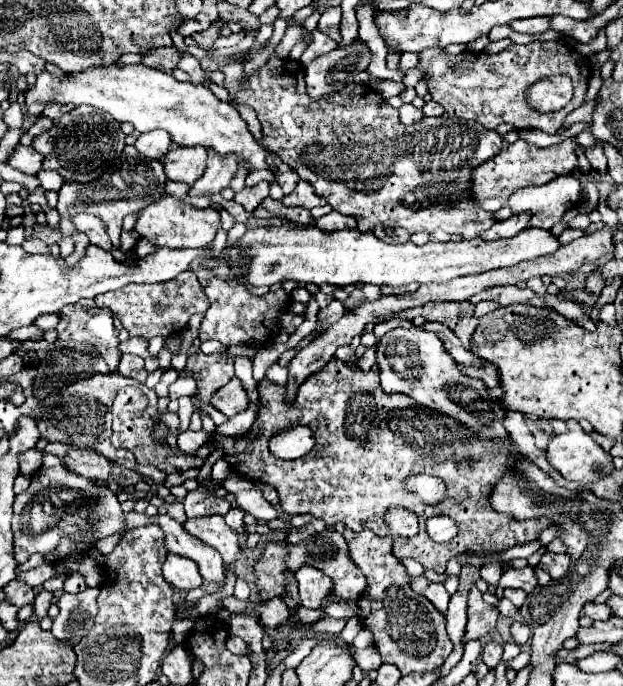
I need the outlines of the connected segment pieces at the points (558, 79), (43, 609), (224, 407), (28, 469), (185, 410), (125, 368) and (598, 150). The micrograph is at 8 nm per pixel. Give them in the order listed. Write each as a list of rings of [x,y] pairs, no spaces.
[[[555,76],[535,82],[529,88],[529,104],[539,112],[555,112],[561,110],[573,96],[573,86],[567,76]]]
[[[41,590],[41,592],[37,594],[33,608],[35,608],[35,614],[37,614],[39,620],[47,616],[47,610],[49,610],[49,606],[51,606],[51,598],[53,598],[53,594],[51,594],[51,592],[45,592],[45,590]]]
[[[233,378],[229,384],[221,386],[213,398],[211,398],[211,406],[217,408],[219,412],[223,412],[227,418],[247,410],[249,406],[249,398],[247,398],[247,392],[243,390],[239,378]]]
[[[31,448],[31,450],[23,452],[23,454],[19,454],[17,458],[19,458],[19,474],[31,476],[39,468],[39,462],[43,460],[43,452]]]
[[[179,398],[179,420],[181,420],[181,426],[179,426],[179,432],[187,430],[189,422],[191,422],[191,414],[193,414],[193,400],[191,398]]]
[[[123,354],[121,360],[119,360],[119,366],[117,366],[117,372],[119,372],[121,376],[135,378],[135,380],[139,380],[141,384],[145,384],[145,380],[147,380],[147,370],[143,368],[143,358],[141,358],[141,356]]]
[[[601,146],[587,148],[587,150],[585,150],[585,156],[587,156],[587,160],[591,162],[591,168],[599,170],[597,176],[607,176],[607,158],[605,158]]]

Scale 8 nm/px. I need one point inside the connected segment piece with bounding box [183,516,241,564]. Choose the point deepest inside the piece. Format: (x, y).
(212, 530)

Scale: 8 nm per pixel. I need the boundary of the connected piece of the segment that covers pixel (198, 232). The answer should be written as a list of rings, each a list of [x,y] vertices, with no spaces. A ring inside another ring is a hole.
[[[165,196],[149,204],[147,208],[143,208],[135,226],[135,230],[145,240],[157,246],[167,246],[167,248],[207,248],[213,242],[219,228],[221,228],[219,212],[215,212],[213,208],[197,210],[197,208],[181,204],[179,200],[171,196]]]

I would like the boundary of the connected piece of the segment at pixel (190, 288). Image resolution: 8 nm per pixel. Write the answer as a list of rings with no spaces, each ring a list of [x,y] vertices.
[[[189,270],[181,272],[175,280],[169,282],[127,284],[124,287],[107,294],[99,294],[99,298],[95,298],[95,304],[99,308],[109,308],[115,316],[119,316],[123,326],[129,330],[129,336],[139,336],[145,340],[153,336],[167,338],[181,332],[195,312],[205,312],[209,306],[209,300],[197,276]]]

